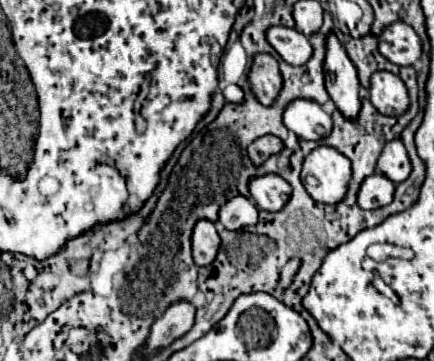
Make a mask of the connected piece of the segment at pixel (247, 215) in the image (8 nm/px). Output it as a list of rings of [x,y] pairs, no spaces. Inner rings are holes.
[[[237,196],[223,206],[223,210],[219,214],[219,222],[227,230],[241,230],[247,226],[255,226],[257,224],[257,206],[249,198]]]

